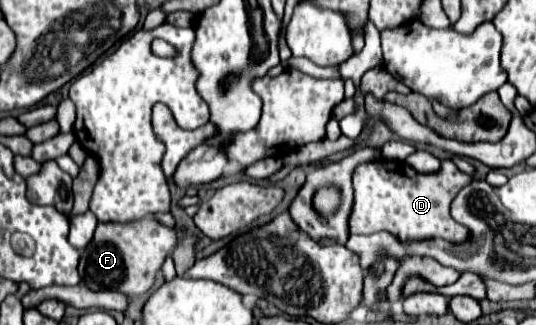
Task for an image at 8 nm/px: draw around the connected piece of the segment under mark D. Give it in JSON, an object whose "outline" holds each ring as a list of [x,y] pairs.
{"outline":[[[378,159],[362,163],[354,169],[354,209],[350,215],[350,233],[370,235],[388,231],[404,243],[424,239],[444,239],[462,243],[468,239],[468,229],[450,217],[450,203],[456,193],[472,181],[472,175],[462,173],[452,159],[444,159],[436,173],[418,173],[404,161]]]}

